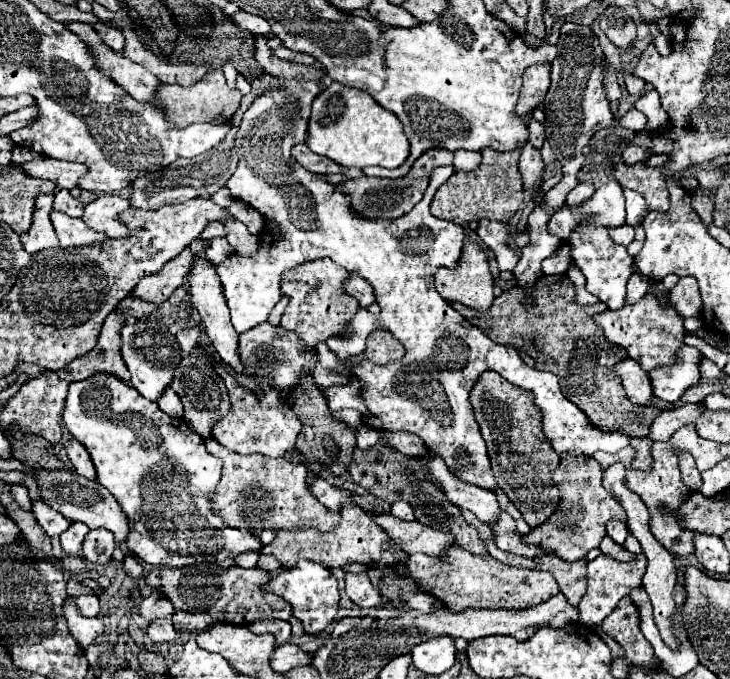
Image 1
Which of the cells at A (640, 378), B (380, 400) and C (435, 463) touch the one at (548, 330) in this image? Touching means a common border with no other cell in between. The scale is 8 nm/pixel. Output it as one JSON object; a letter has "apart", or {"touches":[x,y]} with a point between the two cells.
{"A":{"touches":[623,386]},"B":{"touches":[579,407]},"C":"apart"}

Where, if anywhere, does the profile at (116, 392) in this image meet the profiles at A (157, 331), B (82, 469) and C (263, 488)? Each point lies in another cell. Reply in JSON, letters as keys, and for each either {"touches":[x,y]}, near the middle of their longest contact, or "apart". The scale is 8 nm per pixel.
{"A":{"touches":[142,394]},"B":{"touches":[89,456]},"C":{"touches":[220,470]}}

